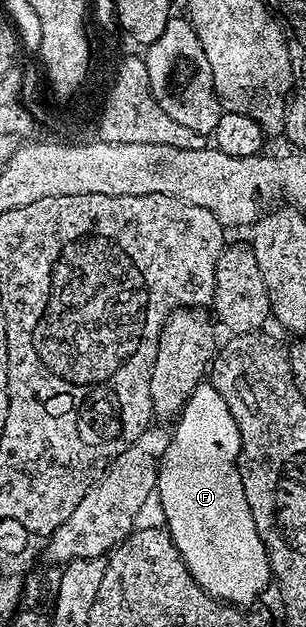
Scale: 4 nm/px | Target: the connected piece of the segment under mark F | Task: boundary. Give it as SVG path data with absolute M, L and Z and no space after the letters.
M201 383L187 396L183 411L174 425L175 429L170 430L169 447L159 462L157 492L161 495L161 507L165 507L165 528L171 534L185 567L210 597L232 607L254 606L251 604L266 591L267 584L272 584L273 578L265 543L261 543L261 535L257 535L257 523L253 523L253 515L249 511L239 478L241 435L237 431L229 403L221 399L221 391L217 391L210 383Z

